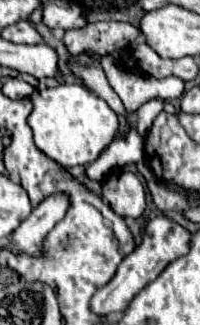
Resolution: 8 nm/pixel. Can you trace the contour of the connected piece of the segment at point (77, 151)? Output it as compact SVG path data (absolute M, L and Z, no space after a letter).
M61 83L53 89L35 89L29 99L33 103L33 111L27 123L33 129L35 145L61 167L87 165L95 161L119 129L117 113L79 83Z

